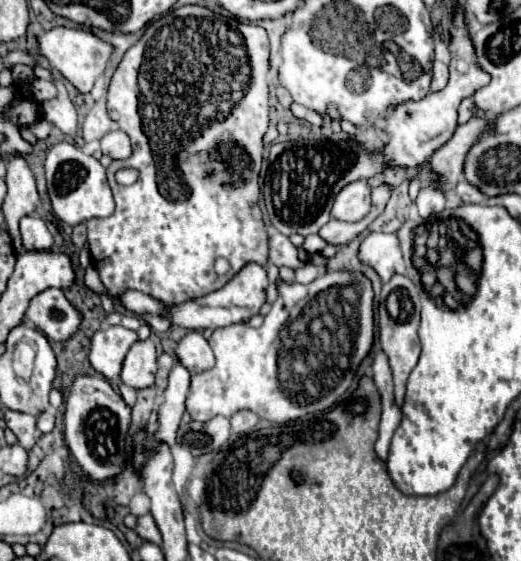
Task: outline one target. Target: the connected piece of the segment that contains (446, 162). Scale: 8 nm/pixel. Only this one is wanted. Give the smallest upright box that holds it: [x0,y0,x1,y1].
[428,118,492,192]

